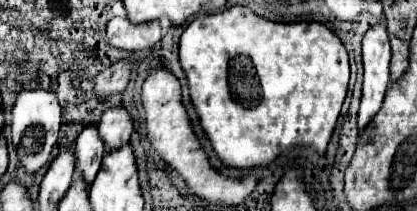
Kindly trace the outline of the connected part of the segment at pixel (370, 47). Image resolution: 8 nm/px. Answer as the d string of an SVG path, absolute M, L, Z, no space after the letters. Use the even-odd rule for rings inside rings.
M386 22L372 26L362 40L362 60L364 60L364 86L362 102L358 112L358 130L380 110L386 88L390 86L390 42L386 34Z

